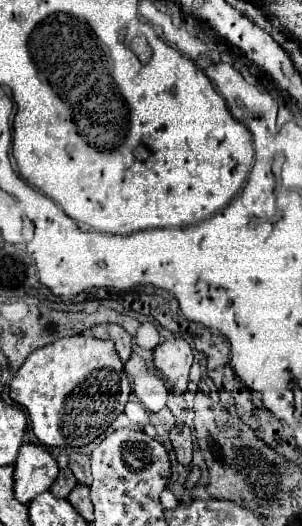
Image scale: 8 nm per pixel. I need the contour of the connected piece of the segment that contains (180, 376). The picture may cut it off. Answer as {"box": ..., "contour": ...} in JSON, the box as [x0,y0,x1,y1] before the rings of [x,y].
{"box":[154,339,194,395],"contour":[[[170,339],[154,349],[154,367],[164,373],[172,385],[174,395],[182,395],[188,389],[188,371],[192,367],[194,355],[184,339]]]}

